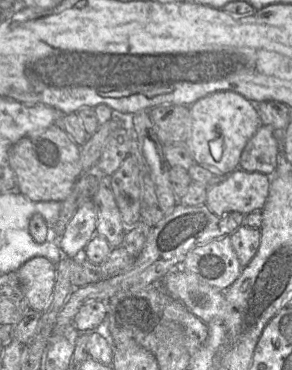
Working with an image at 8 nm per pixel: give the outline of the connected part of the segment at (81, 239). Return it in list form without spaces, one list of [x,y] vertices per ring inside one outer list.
[[[85,201],[66,225],[64,233],[58,238],[58,246],[63,257],[78,258],[82,255],[88,241],[96,234],[97,215],[93,201]]]

